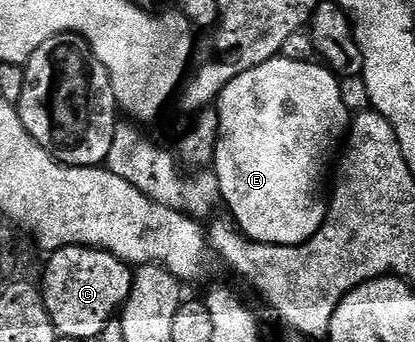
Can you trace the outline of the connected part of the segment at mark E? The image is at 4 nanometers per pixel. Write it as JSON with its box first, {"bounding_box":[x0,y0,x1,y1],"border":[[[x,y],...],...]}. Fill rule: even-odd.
{"bounding_box":[212,54,352,248],"border":[[[279,54],[272,57],[268,62],[264,62],[247,72],[242,72],[236,78],[232,78],[232,82],[228,82],[228,86],[222,92],[222,95],[218,97],[216,101],[217,108],[218,141],[214,147],[212,171],[220,182],[222,204],[225,207],[230,207],[231,214],[229,213],[229,215],[232,217],[238,231],[246,239],[254,241],[255,244],[275,244],[276,246],[292,246],[294,248],[298,244],[311,240],[322,228],[322,223],[326,220],[328,211],[328,177],[331,175],[332,165],[335,163],[336,157],[339,155],[340,149],[343,147],[350,131],[352,113],[344,102],[342,80],[321,62],[291,62],[289,58],[284,58]]]}

